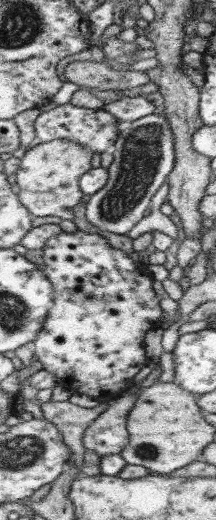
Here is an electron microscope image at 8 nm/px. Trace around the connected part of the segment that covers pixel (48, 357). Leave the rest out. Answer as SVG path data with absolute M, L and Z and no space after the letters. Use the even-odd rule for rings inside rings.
M79 230L72 233L63 231L60 235L50 238L46 246L42 246L42 250L42 258L45 264L42 267L42 272L46 275L50 283L52 283L54 304L52 304L52 308L50 308L46 320L44 320L42 330L32 340L31 347L34 349L33 352L42 363L42 368L46 369L46 371L53 372L58 377L58 380L56 380L58 385L69 388L80 395L88 395L102 402L110 402L111 399L115 399L126 392L133 384L136 373L151 363L148 357L146 357L146 349L144 348L145 336L148 331L156 329L164 321L164 312L160 308L160 300L158 300L156 292L152 288L153 278L148 271L148 265L141 262L140 264L135 264L130 257L130 253L113 248L108 240L98 233L87 234Z

